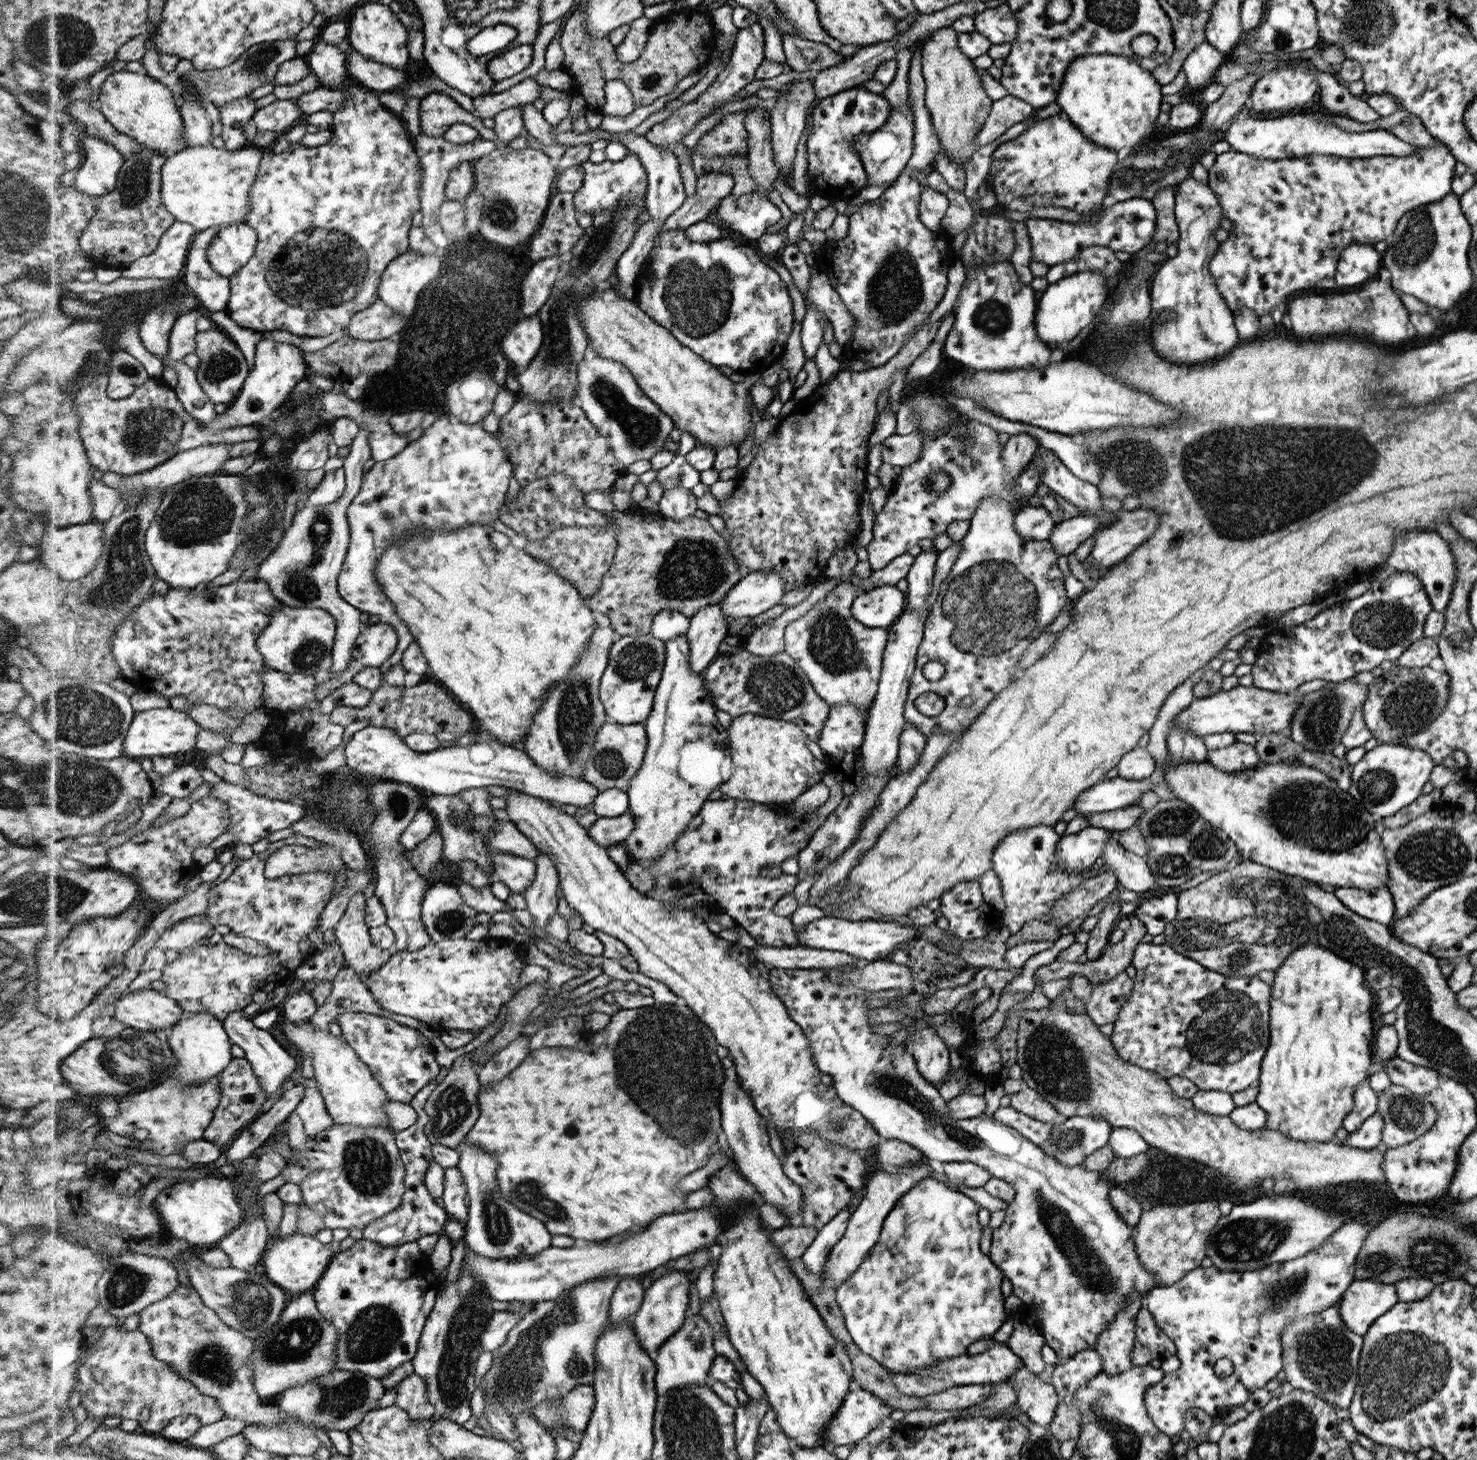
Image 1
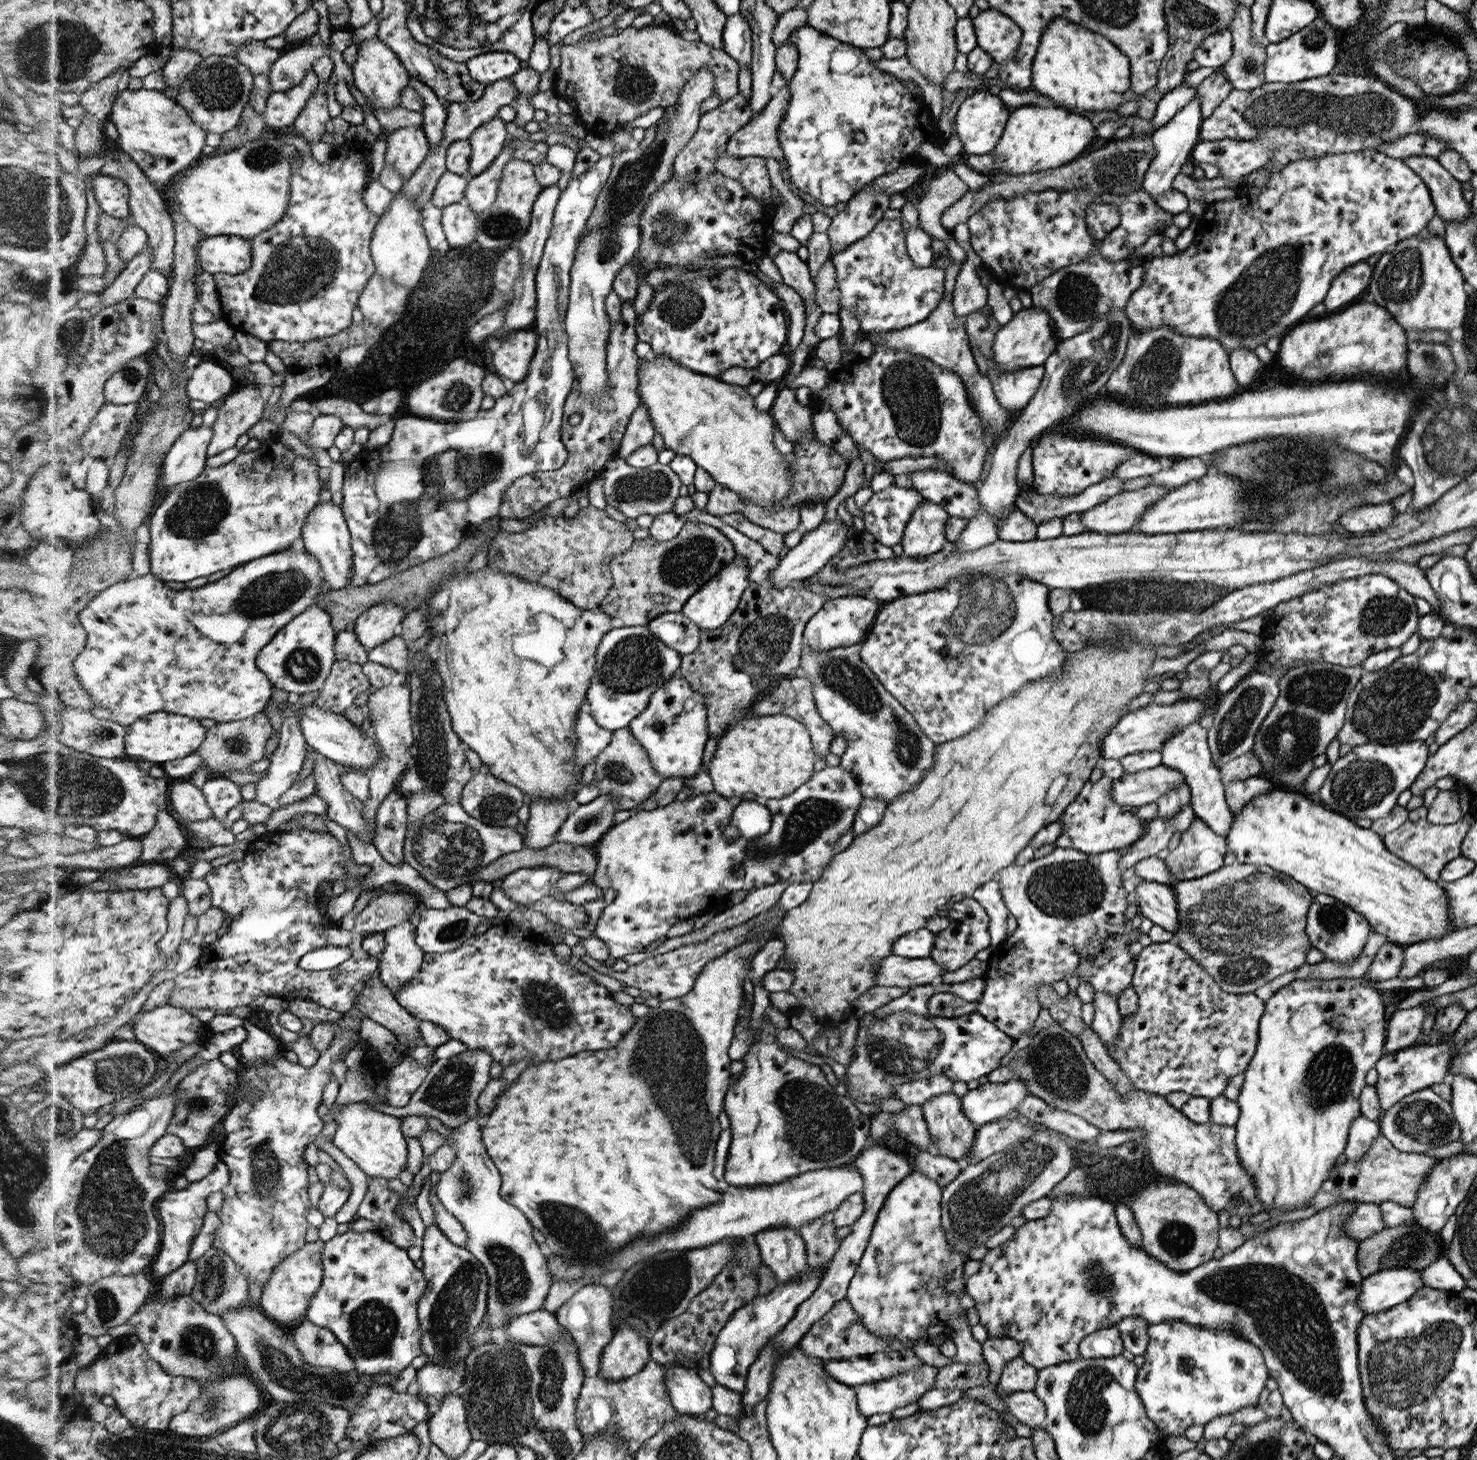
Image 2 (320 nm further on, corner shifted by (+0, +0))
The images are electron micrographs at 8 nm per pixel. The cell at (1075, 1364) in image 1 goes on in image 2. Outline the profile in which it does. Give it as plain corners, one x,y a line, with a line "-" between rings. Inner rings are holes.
1115,1326
1093,1332
1079,1344
1081,1356
1087,1359
1115,1357
1122,1355
1123,1350
1123,1339

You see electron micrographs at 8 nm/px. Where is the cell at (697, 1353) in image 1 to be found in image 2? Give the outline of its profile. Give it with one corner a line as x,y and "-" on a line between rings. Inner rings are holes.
682,1364
666,1367
665,1383
670,1404
680,1415
704,1416
714,1407
712,1389
700,1379
698,1371

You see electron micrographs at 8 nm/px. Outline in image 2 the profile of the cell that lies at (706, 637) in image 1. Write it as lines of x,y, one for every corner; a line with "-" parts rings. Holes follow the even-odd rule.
738,556
731,563
724,565
715,575
710,583
696,592
683,608
684,616
687,616
700,630
714,630
722,627
728,617
739,606
739,600
743,596
744,590
749,586
749,566

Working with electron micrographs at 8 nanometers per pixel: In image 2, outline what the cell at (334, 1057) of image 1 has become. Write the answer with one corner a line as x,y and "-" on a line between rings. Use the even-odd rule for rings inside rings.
366,1101
340,1105
334,1114
337,1129
332,1141
336,1148
350,1157
370,1179
399,1178
400,1172
407,1168
408,1156
400,1117
381,1112
379,1107

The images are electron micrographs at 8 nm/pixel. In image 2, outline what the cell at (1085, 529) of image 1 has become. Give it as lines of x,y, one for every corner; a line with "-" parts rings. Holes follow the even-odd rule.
1146,486
1140,490
1125,492
1106,499
1103,504
1080,514
1081,524
1085,531
1100,534
1120,534
1130,532
1140,515
1154,502
1170,493
1173,488
1164,486

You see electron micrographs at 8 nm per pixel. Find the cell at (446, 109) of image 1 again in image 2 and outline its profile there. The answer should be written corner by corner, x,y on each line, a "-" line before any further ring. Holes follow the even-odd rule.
422,124
399,128
383,138
386,141
385,164
391,164
394,170
404,176
404,182
419,170
431,152
430,137

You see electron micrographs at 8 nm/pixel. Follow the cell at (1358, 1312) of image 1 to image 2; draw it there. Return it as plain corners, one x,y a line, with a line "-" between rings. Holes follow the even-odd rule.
1386,1269
1363,1279
1357,1303
1366,1315
1376,1314
1402,1304
1424,1286
1421,1271
1418,1269

